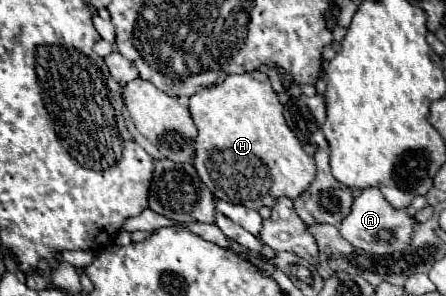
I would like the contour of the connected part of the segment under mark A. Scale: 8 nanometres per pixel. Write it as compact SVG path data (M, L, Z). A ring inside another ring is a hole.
M364 189L354 197L350 213L340 223L340 233L346 241L350 241L354 247L362 251L390 255L390 253L400 253L410 245L414 225L416 221L404 209L400 211L392 209L392 205L388 205L388 201L378 189Z

